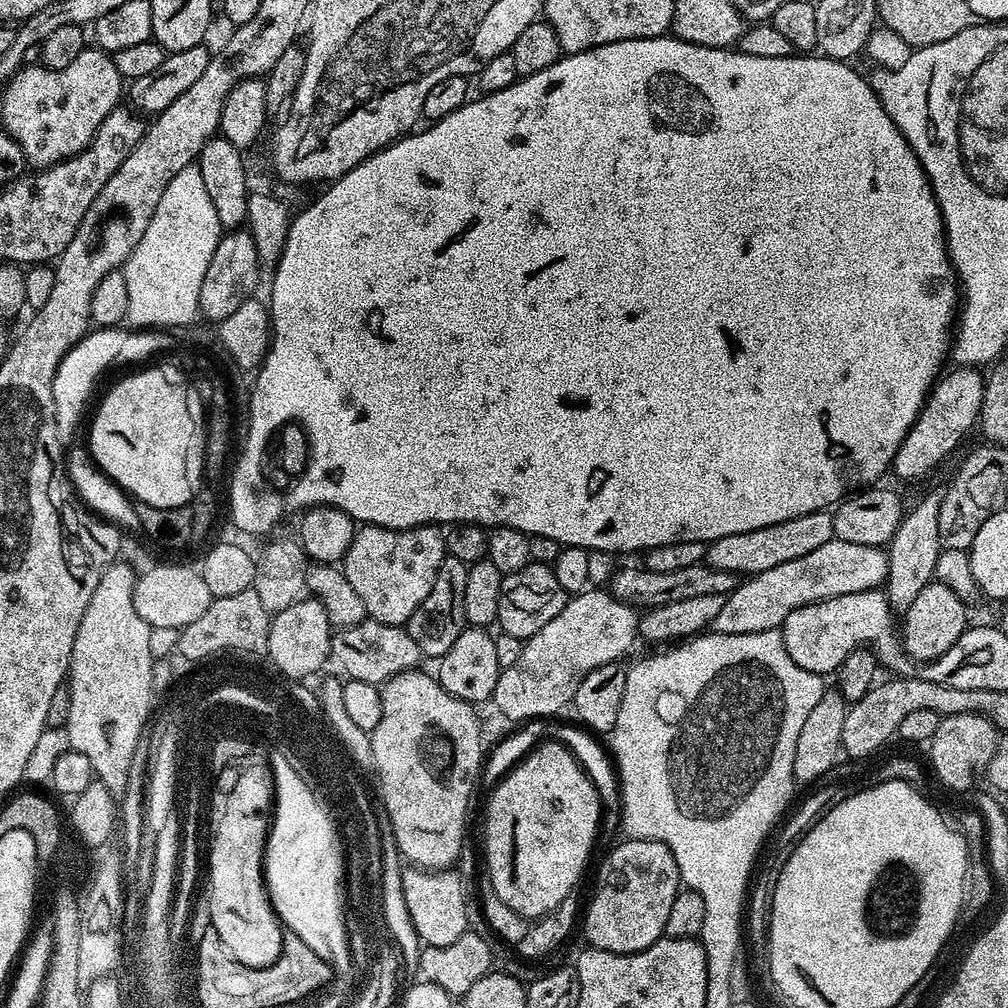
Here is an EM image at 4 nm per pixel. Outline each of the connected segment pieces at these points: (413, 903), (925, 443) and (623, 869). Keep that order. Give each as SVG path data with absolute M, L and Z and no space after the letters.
M408 866L400 873L402 878L402 894L406 898L406 910L410 914L410 922L418 934L421 945L433 948L434 946L450 946L457 938L462 938L464 932L469 931L468 904L464 901L464 884L455 876L452 870L429 870Z
M964 365L951 369L949 376L943 375L929 393L914 426L907 432L906 438L899 447L898 454L892 460L892 472L904 480L916 480L936 469L967 436L968 432L979 423L982 398L985 396L986 378L977 368Z
M621 839L621 844L600 864L600 885L588 904L588 909L582 912L582 928L589 945L598 950L630 954L646 950L655 940L664 936L666 918L670 914L670 905L674 902L676 893L682 885L678 866L674 862L674 854L662 842L653 840Z

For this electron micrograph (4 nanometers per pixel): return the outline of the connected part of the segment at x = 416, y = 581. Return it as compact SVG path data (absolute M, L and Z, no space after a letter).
M373 524L357 527L342 561L346 582L362 598L368 616L383 624L407 625L418 602L430 594L438 566L442 566L444 532L439 527L423 524L417 528L379 528Z

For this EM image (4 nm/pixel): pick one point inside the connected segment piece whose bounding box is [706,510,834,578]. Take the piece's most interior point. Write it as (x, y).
(747, 554)

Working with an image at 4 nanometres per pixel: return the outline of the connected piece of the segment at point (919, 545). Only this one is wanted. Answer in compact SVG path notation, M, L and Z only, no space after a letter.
M938 492L928 494L913 509L910 508L888 543L888 576L884 583L884 593L893 615L903 616L908 613L918 594L935 579L936 568L942 558L938 536L942 497Z

